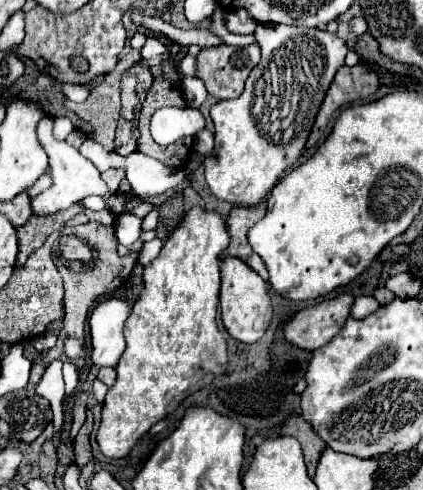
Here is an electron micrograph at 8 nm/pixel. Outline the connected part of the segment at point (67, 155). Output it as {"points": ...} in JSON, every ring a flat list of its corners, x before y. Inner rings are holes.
{"points":[[45,116,45,118,39,122,37,134,39,134,41,146,45,148,45,152,47,152,47,156,49,156,49,168,51,168,53,184,51,184,45,192,37,194,37,196,31,200,33,214,35,214,35,216,51,216,51,214,57,214,57,212,59,212,59,206,63,206,63,210,65,210,65,208,69,208,71,204,75,204,75,202,79,202,81,198,91,196,91,194,101,196,101,198,105,200,107,208,109,208,115,216,123,214,123,212,125,212,125,206,127,206,127,202,129,202,129,198,131,198,131,194,109,192,109,188,107,188,107,184,101,180,99,170,95,168,95,164,89,162,87,158,83,158,77,148,69,146,67,142,55,140,53,134,51,134,51,130,53,130,53,122,51,122,49,116]]}

